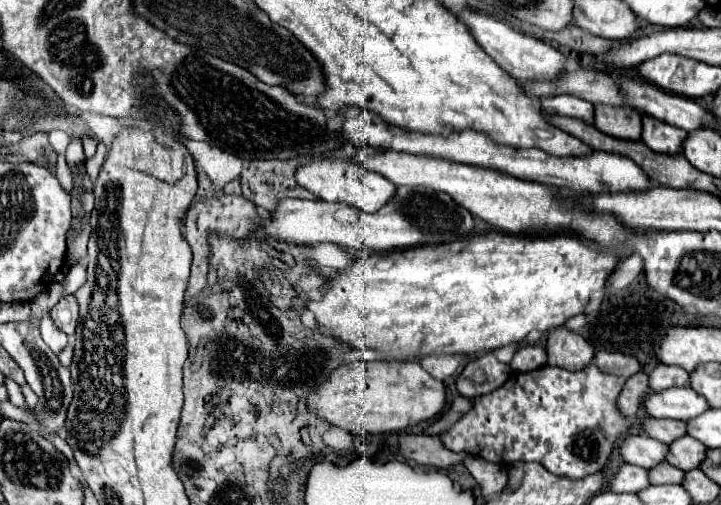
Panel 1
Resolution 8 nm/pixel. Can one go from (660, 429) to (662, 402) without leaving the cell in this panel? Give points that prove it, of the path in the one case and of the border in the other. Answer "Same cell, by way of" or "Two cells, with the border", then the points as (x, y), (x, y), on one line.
Two cells, with the border (648, 416), (659, 419), (681, 420), (685, 423)

